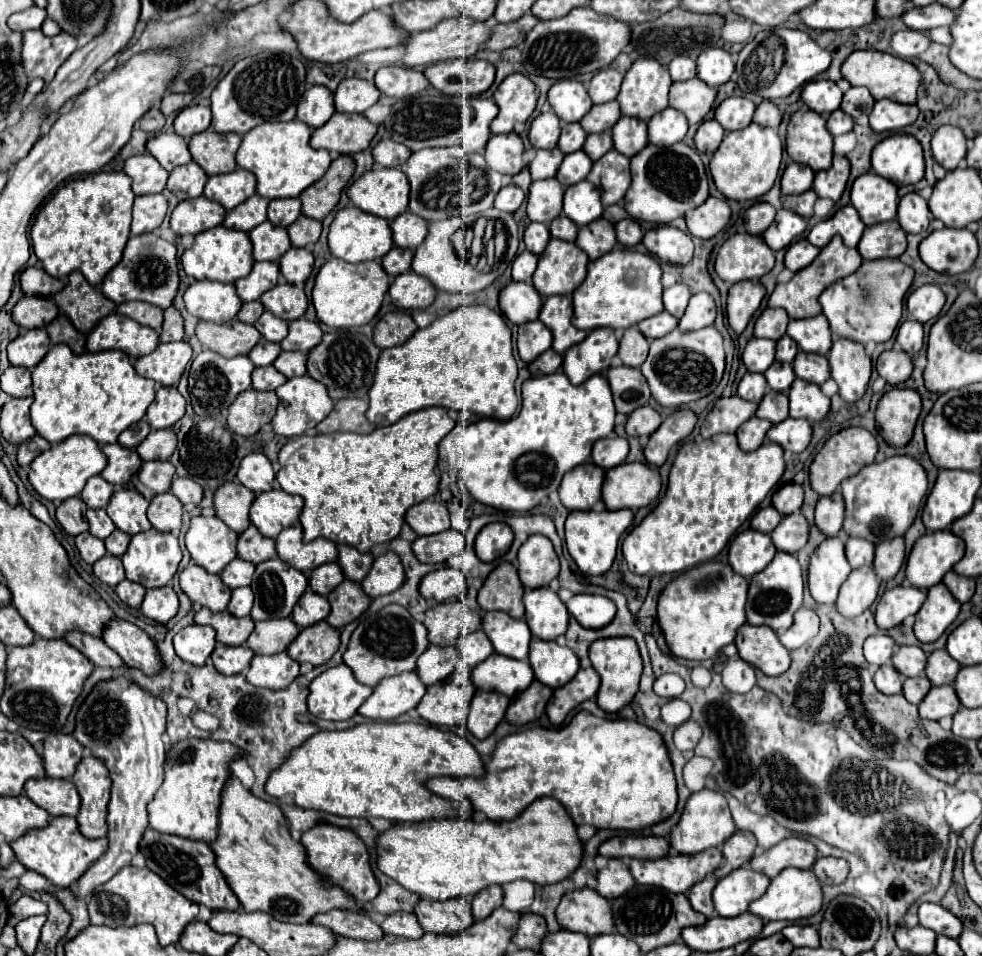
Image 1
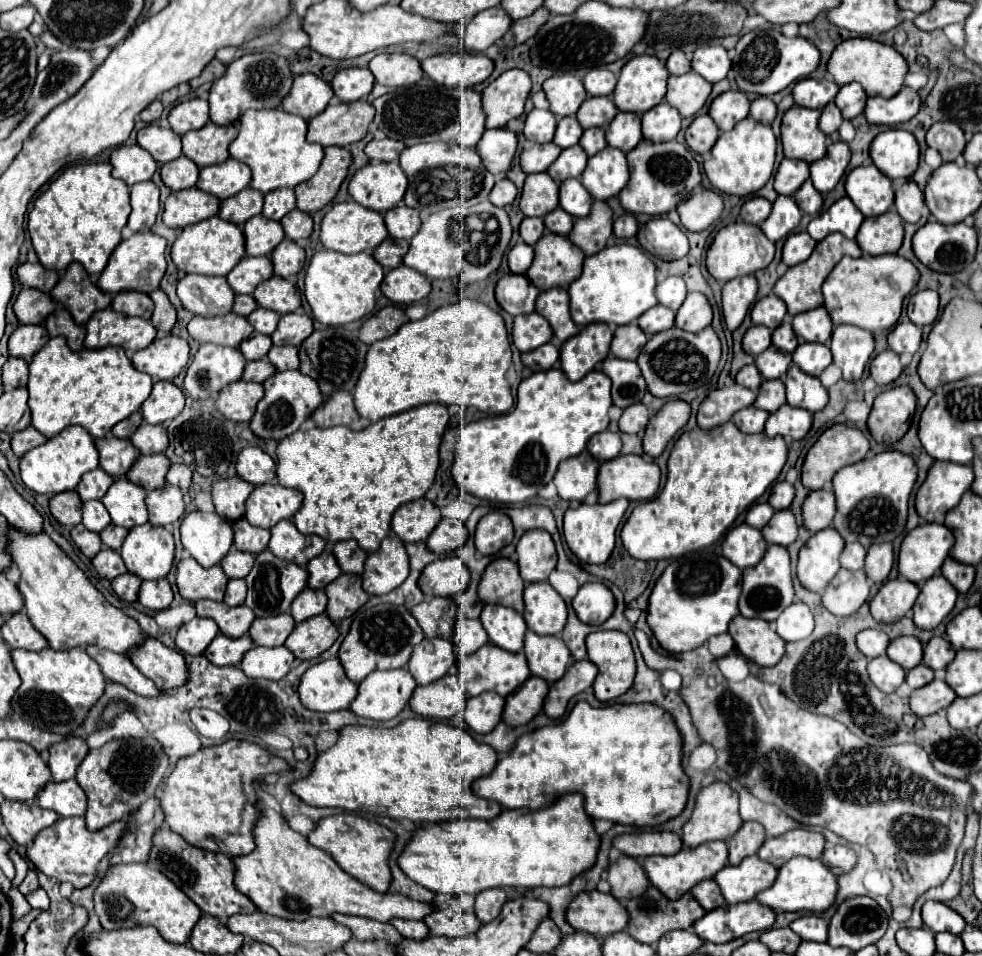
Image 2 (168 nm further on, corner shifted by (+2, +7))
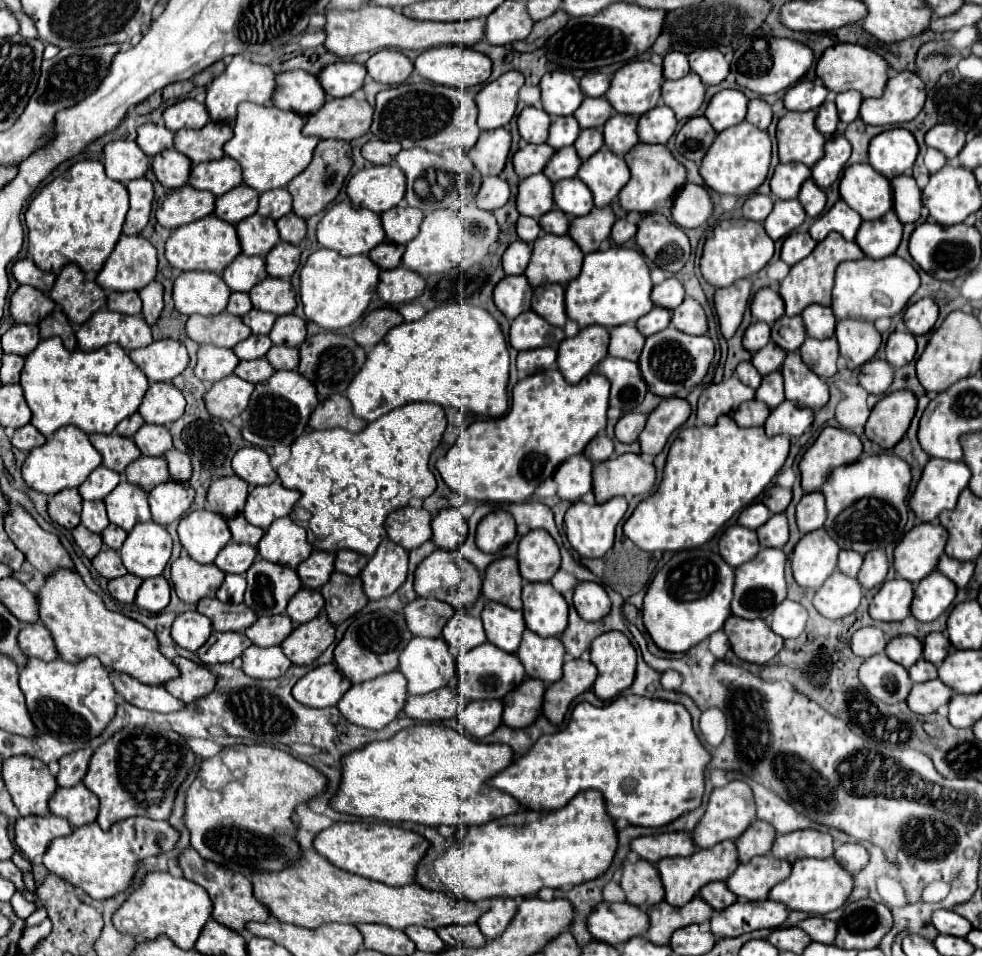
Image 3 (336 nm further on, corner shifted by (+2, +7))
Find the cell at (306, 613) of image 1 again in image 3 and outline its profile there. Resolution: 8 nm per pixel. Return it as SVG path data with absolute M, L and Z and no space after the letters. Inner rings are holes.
M302 589L300 593L296 593L296 597L292 597L286 613L294 625L300 625L314 619L322 607L324 607L324 597L320 595L320 591Z

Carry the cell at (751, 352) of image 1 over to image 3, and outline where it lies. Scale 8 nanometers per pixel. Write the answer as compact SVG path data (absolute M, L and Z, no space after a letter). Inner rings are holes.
M760 321L752 323L752 325L746 329L744 339L742 339L744 349L750 351L750 353L760 351L768 341L770 341L770 325L768 325L768 323L760 323Z

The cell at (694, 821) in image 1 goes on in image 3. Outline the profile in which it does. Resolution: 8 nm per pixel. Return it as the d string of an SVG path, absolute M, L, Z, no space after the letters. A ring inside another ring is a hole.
M730 781L726 787L718 787L718 789L712 791L706 813L704 813L702 821L696 825L692 839L702 849L714 847L716 843L726 841L726 839L734 841L736 837L740 837L750 827L750 823L754 819L756 819L756 803L752 801L750 785L744 783L744 781Z

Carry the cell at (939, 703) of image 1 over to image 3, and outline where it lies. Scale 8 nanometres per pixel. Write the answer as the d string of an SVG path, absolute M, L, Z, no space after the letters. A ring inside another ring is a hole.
M940 679L926 681L926 683L914 683L906 703L914 713L928 715L928 713L934 713L940 705L946 705L952 693L954 691L948 689L948 685L944 685Z

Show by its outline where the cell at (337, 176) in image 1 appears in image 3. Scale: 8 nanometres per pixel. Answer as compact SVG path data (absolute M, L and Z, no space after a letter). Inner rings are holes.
M336 139L320 141L314 149L314 157L312 157L312 163L308 165L308 169L304 169L304 173L296 175L286 185L286 189L290 191L290 195L294 199L292 211L298 217L308 219L308 217L320 213L322 209L326 209L326 205L336 199L344 179L350 173L350 169L352 169L352 157L350 157L350 143L348 141L336 141Z

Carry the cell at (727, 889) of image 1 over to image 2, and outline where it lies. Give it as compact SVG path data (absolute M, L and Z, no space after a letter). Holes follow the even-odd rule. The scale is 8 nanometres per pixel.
M756 855L746 857L740 865L726 865L716 873L714 881L718 883L728 905L752 901L760 891L770 887L778 875L778 869L770 863L760 861Z

